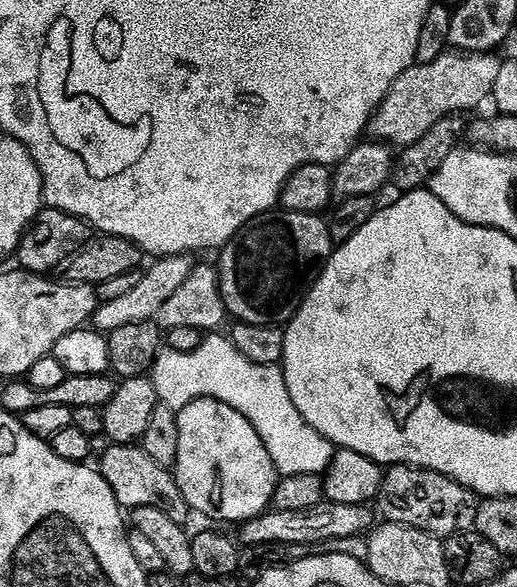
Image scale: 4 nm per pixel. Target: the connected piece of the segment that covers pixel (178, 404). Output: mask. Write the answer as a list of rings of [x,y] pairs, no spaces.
[[[222,333],[203,338],[192,353],[163,349],[148,377],[154,382],[159,404],[171,407],[175,413],[183,411],[197,399],[215,399],[239,411],[250,422],[252,429],[260,433],[260,441],[264,441],[264,449],[268,449],[279,476],[325,476],[334,460],[334,444],[316,433],[316,429],[304,421],[300,409],[296,409],[281,366],[265,367],[248,361],[248,357],[244,357],[234,342],[227,336],[225,339]]]

